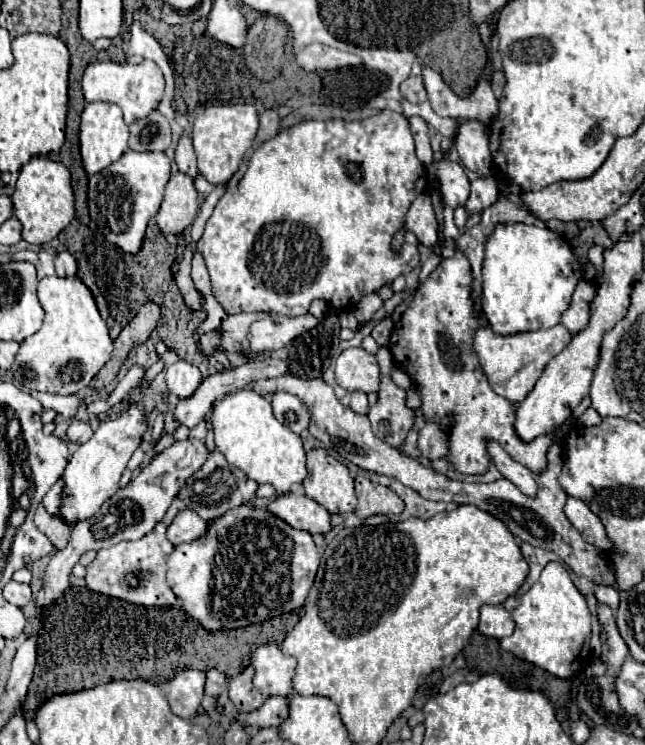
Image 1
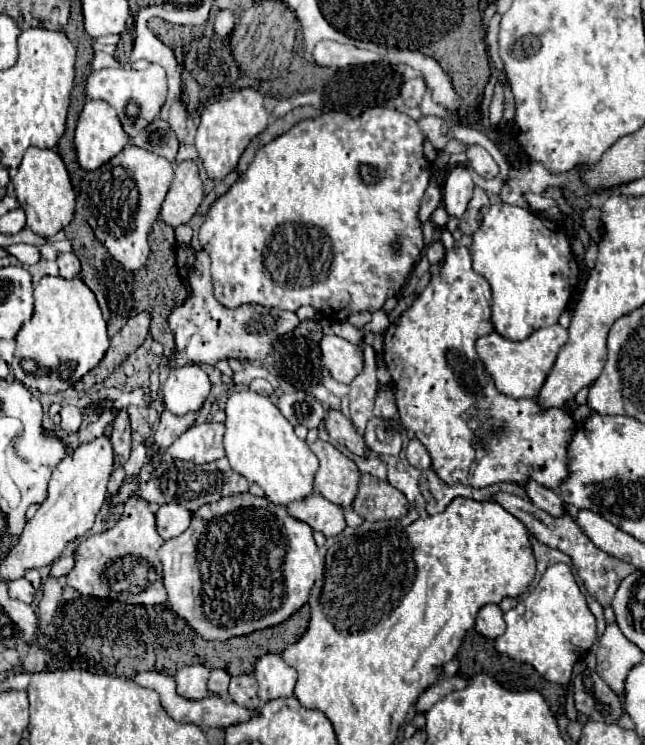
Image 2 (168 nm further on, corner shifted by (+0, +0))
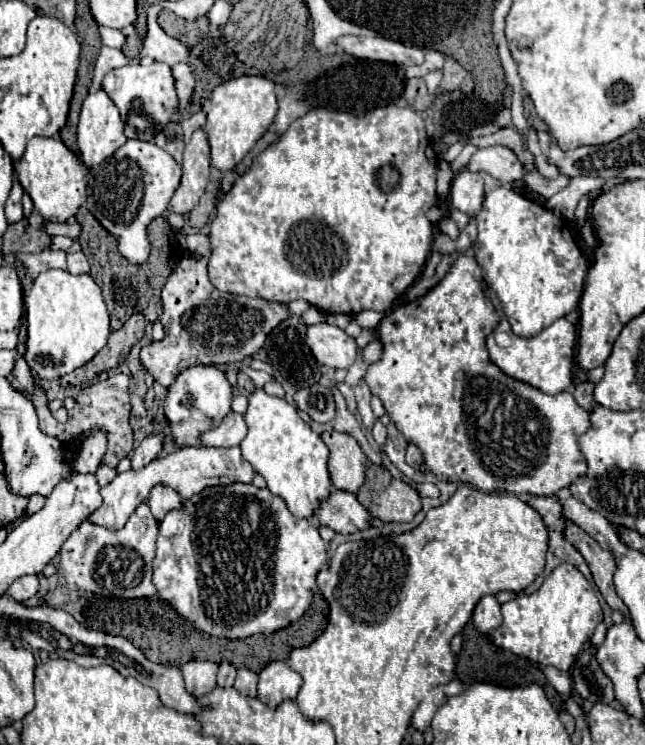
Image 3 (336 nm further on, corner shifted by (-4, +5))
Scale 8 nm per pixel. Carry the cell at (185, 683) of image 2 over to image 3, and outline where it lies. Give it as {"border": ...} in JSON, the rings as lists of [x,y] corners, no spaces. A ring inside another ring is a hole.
{"border":[[[189,661],[181,667],[181,673],[185,679],[185,689],[195,697],[211,693],[217,685],[217,663],[213,661]]]}

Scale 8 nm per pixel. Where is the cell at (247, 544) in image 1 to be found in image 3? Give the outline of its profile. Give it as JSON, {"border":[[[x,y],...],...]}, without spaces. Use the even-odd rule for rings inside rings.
{"border":[[[233,483],[223,489],[203,489],[197,497],[183,501],[181,509],[169,511],[165,519],[159,521],[153,585],[157,595],[199,631],[215,637],[245,639],[259,633],[271,635],[297,621],[311,605],[311,589],[325,561],[325,541],[315,523],[297,519],[289,513],[285,501],[269,489]]]}

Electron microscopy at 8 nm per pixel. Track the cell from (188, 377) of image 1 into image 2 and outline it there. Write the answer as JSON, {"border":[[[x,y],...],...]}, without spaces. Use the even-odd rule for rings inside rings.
{"border":[[[187,364],[171,368],[161,390],[165,408],[177,416],[183,416],[191,410],[201,410],[209,398],[211,382],[197,364]]]}

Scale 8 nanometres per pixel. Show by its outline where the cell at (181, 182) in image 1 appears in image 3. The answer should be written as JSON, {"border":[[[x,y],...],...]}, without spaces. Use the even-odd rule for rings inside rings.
{"border":[[[197,129],[185,147],[181,185],[171,199],[171,209],[175,213],[189,213],[197,205],[209,183],[209,169],[211,159],[207,135],[203,129]]]}

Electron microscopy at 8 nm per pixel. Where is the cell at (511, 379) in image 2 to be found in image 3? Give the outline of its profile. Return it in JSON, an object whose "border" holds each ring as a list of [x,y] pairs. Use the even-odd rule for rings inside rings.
{"border":[[[503,319],[499,323],[499,327],[487,337],[489,357],[503,373],[507,373],[509,377],[519,379],[523,383],[529,383],[529,385],[533,385],[549,395],[561,393],[561,391],[571,387],[573,367],[575,367],[575,343],[577,343],[577,327],[573,323],[569,323],[567,319],[555,321],[553,325],[545,327],[541,333],[537,333],[535,337],[529,337],[529,339],[517,337],[511,331],[511,325]],[[497,333],[507,333],[511,337],[511,345],[499,347],[495,341]]]}

